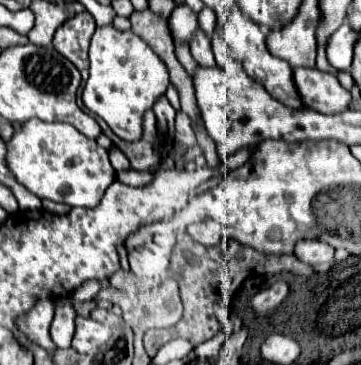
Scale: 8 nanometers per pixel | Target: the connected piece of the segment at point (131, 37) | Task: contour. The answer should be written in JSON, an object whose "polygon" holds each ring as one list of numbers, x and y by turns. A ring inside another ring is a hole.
{"polygon":[[114,24,96,28,90,42,90,78,84,86,82,100,90,112,104,118,116,136,126,142,142,138,144,112,166,92,168,84,170,74,166,64,146,46,146,42,142,42,142,38,138,38,138,34,132,30,116,30]]}

